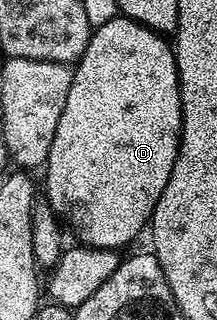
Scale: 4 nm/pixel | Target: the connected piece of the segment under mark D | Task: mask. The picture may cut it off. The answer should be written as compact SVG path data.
M118 17L111 21L101 25L100 27L94 28L91 32L91 40L89 45L85 49L85 53L80 57L79 62L74 64L73 70L75 76L73 77L73 85L69 85L69 97L65 97L65 113L61 113L61 121L57 121L57 133L53 133L53 149L49 149L49 168L51 167L51 192L45 195L45 201L55 211L55 214L59 216L60 220L76 235L78 242L85 247L100 247L101 249L109 249L114 251L116 249L123 249L126 243L131 243L139 234L144 234L145 228L150 224L151 214L153 209L157 205L157 201L161 197L161 193L165 193L165 185L169 185L169 173L173 173L173 165L177 161L177 153L179 152L179 135L183 131L183 110L181 109L181 97L179 96L179 74L177 73L177 65L175 64L175 52L172 44L167 43L162 34L158 31L154 31L153 28L147 27L143 23L138 23L132 19L126 17Z

